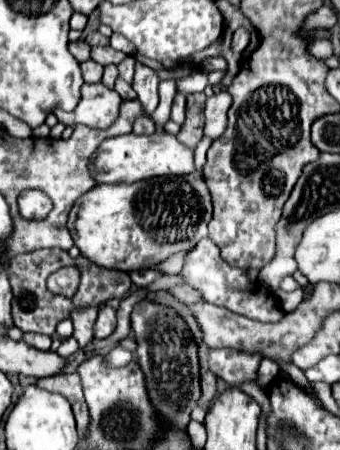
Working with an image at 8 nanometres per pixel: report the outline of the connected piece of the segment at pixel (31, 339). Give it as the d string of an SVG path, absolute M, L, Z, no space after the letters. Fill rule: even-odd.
M24 333L22 337L30 347L40 349L40 351L48 351L50 349L50 337L48 335L40 335L40 333Z

